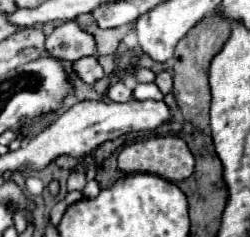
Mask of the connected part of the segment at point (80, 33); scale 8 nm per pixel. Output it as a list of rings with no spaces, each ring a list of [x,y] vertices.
[[[75,19],[55,27],[53,33],[47,37],[45,45],[51,55],[63,61],[71,61],[71,63],[89,55],[97,55],[95,37],[83,31]]]

